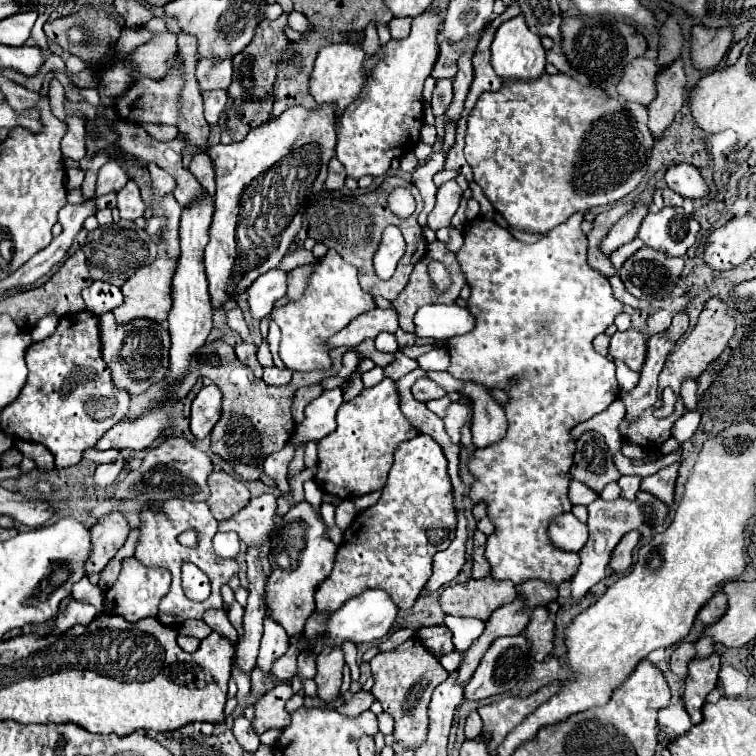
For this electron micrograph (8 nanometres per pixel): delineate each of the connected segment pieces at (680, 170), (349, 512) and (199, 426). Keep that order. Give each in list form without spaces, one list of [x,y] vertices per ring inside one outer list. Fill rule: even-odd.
[[[677,164],[671,166],[665,174],[665,182],[667,186],[681,194],[683,198],[691,198],[691,200],[701,200],[709,194],[709,186],[703,180],[703,176],[699,174],[699,170],[691,164]]]
[[[343,500],[339,506],[337,506],[337,512],[335,512],[335,520],[337,520],[337,526],[341,530],[347,530],[351,526],[355,518],[355,508],[353,508],[353,502],[351,500]]]
[[[215,384],[203,386],[191,406],[191,432],[195,438],[205,438],[211,434],[213,426],[221,418],[223,394]]]

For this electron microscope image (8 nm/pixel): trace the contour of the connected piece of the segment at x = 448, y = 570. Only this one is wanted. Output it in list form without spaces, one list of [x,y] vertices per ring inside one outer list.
[[[459,508],[457,516],[459,516],[459,526],[457,526],[455,540],[451,542],[451,546],[447,550],[435,554],[433,576],[427,582],[427,590],[431,590],[431,592],[449,584],[461,572],[461,568],[465,564],[465,546],[467,546],[467,538],[469,538],[465,510]]]

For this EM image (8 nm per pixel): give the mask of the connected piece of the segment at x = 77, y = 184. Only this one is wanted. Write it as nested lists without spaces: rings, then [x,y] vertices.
[[[70,168],[66,170],[66,188],[73,190],[80,188],[85,177],[85,171],[78,168]]]

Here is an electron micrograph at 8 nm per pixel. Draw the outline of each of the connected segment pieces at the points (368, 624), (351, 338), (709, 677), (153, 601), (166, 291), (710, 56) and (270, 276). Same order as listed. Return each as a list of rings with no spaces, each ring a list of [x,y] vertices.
[[[365,590],[363,594],[347,600],[337,612],[333,612],[329,622],[325,626],[321,626],[319,632],[327,634],[325,642],[329,646],[341,646],[343,640],[353,640],[357,644],[381,640],[393,628],[397,612],[399,612],[399,608],[395,608],[395,602],[391,600],[389,594],[385,594],[385,590]]]
[[[375,308],[367,314],[359,314],[347,328],[329,338],[329,346],[347,346],[353,348],[367,338],[375,338],[379,332],[397,332],[397,310],[391,308]]]
[[[711,654],[705,660],[695,658],[689,662],[689,676],[685,680],[683,702],[693,724],[699,724],[703,720],[701,708],[705,704],[705,696],[717,686],[717,674],[719,674],[717,654]]]
[[[123,558],[123,568],[121,574],[117,578],[117,582],[107,590],[105,596],[105,612],[107,614],[119,614],[123,616],[127,622],[137,622],[141,618],[149,618],[149,616],[157,616],[157,608],[161,598],[167,594],[169,586],[171,586],[172,576],[169,570],[153,570],[143,566],[141,562],[137,562],[135,558]]]
[[[161,254],[149,266],[139,268],[121,288],[125,300],[123,300],[121,306],[117,306],[113,310],[115,320],[119,324],[129,322],[133,318],[151,318],[151,320],[157,320],[157,322],[167,320],[167,314],[171,310],[171,278],[173,278],[175,268],[177,268],[177,262],[173,258],[167,258],[167,254]]]
[[[703,24],[691,30],[691,60],[695,68],[715,68],[733,42],[733,28],[707,28]]]
[[[279,268],[272,269],[257,278],[248,288],[248,303],[251,316],[255,320],[265,318],[271,312],[275,302],[287,292],[287,272]]]

